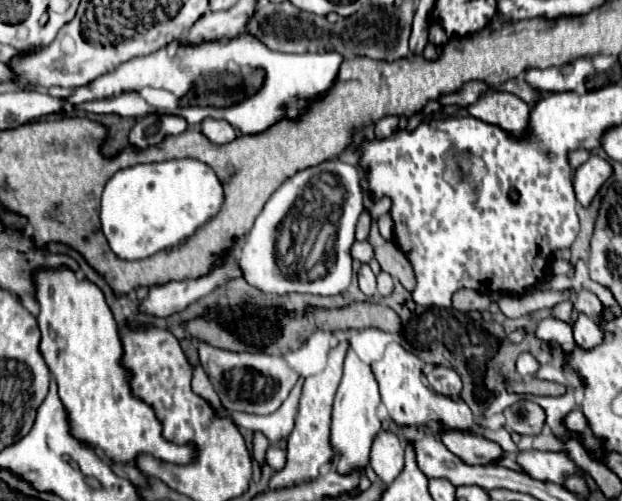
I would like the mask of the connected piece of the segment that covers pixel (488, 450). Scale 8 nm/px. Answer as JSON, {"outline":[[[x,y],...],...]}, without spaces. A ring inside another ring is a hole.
{"outline":[[[443,431],[443,445],[467,465],[493,465],[505,457],[501,445],[461,431]]]}

